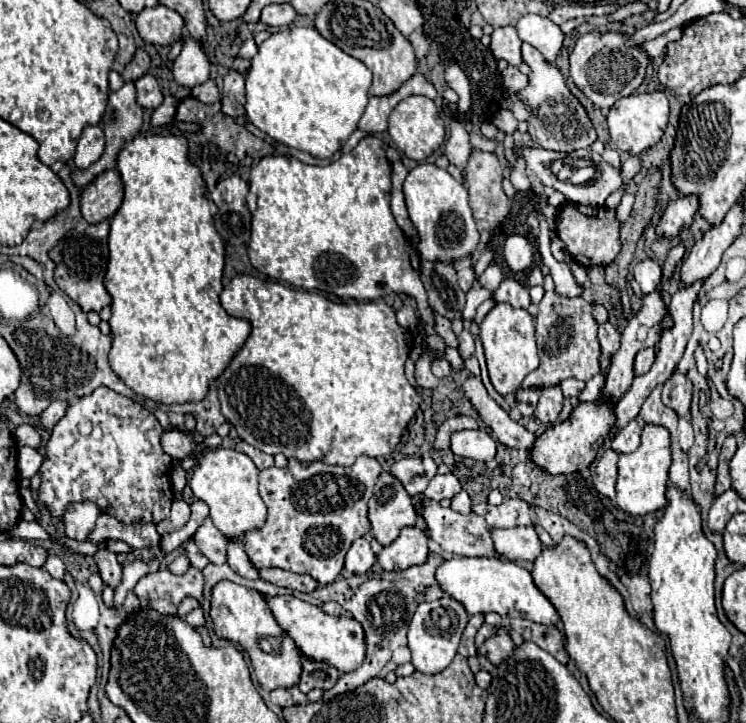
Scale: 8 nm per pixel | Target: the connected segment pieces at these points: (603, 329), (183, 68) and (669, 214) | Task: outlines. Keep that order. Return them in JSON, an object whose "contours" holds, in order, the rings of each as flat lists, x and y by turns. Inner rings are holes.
{"contours":[[[601,323,599,325,599,343,601,343,601,351,603,351,603,355,601,355,601,371,609,369,611,357,619,349,619,339,621,339,621,335,611,323]],[[187,33,183,35,183,39,185,39,185,47,173,63,173,77,179,85,191,89,209,79,209,59,205,57,201,45,193,41]],[[687,195,679,197,675,201,669,201,663,217,657,223,657,233,663,237,677,237,683,229,687,229,693,223,693,217,699,209,699,197,697,195]]]}

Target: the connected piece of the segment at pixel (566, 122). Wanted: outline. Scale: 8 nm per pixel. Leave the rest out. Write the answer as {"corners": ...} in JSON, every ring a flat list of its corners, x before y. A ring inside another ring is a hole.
{"corners":[[527,45,527,65,535,63,531,73,529,73,529,83,525,89,521,89,519,93,515,93,529,109,529,135,531,139,543,147,543,149,551,149,551,151,563,151,563,153,571,153,577,149,587,149,589,145,593,145,593,141,597,139,597,131,589,119,589,115,585,113,583,105,579,103,579,99,569,91,565,77,561,73,561,69,555,63,549,63,543,59,543,55]]}

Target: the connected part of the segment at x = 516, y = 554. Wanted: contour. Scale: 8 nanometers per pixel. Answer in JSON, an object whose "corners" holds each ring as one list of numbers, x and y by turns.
{"corners":[[533,527,491,529,495,553,505,561,531,563,541,553,541,541]]}

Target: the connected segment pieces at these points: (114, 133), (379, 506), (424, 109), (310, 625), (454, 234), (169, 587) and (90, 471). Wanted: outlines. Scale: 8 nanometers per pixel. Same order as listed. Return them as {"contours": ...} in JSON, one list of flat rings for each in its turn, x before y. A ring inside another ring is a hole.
{"contours":[[[127,81,119,91,111,91,111,93,109,93,107,111,105,111,105,115,103,115,103,119,101,119,101,127,103,127,103,131,105,131,105,141,107,141,105,153,103,153,101,159,99,159,97,163,93,163,89,169,83,169,83,171,77,169,77,171,73,171,71,177,73,177,75,187,77,187,79,191,83,191,83,189,97,177,97,173,115,169,115,159,117,159,119,149,123,147,125,141,129,141,129,139,141,129,141,125,143,125,143,109,141,109,141,105,137,105,137,89,135,89,135,83,133,83,133,81]],[[381,473,375,483,375,493,369,499,369,521,375,539,389,545,407,525,415,525,417,511,401,481,391,473]],[[411,95,403,99,389,117,389,137,393,143,413,161,425,161,429,155,433,155,441,143,445,141,445,125,443,119,437,117,437,107,431,99,421,95]],[[293,595,267,597,267,603,281,629,295,641,305,657,313,661,325,661,343,673,357,669,361,661,365,661,365,631,361,629,361,623,357,619,327,615,325,611,321,611,321,607,315,607]],[[421,163,409,171,403,183,409,219,419,235,419,257,431,263,457,263,473,255,479,245,479,231,473,219,467,189,457,183,447,171,433,163]],[[189,567,183,575,173,575,169,569,147,573,139,579,133,591,141,599,167,599,173,605,179,605,185,597,195,597,201,603,203,587,203,573]],[[99,387,91,395,81,397,77,403,67,407,65,417,53,427,47,443,47,459,41,465,41,489,39,499,45,507,61,517,71,501,93,501,103,513,109,513,125,523,129,521,149,521,157,523,169,515,173,503,171,487,171,457,163,453,159,437,163,427,137,401,111,391,109,387]]]}

